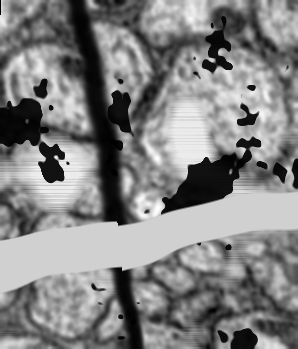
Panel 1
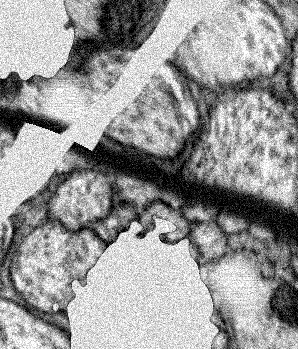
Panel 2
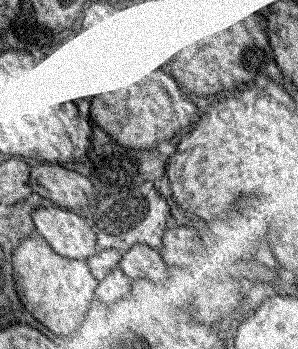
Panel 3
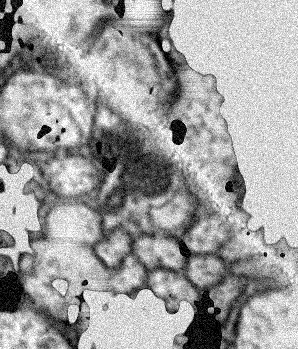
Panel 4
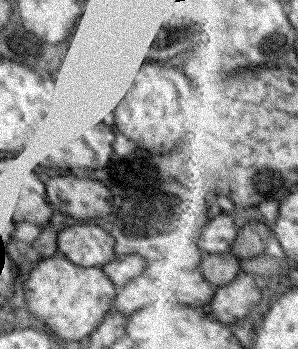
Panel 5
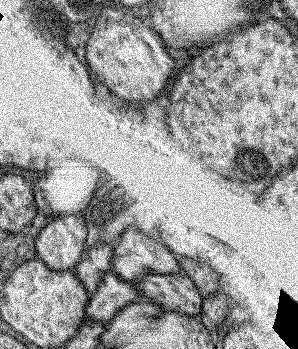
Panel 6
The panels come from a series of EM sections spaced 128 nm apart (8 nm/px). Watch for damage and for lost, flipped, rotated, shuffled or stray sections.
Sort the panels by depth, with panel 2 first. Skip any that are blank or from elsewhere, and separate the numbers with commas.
2, 1, 6, 3, 5, 4

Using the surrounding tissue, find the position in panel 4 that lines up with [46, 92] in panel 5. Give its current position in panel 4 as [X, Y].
[66, 97]

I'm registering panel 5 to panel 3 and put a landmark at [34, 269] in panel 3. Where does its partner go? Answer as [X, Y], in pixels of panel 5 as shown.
[46, 282]

